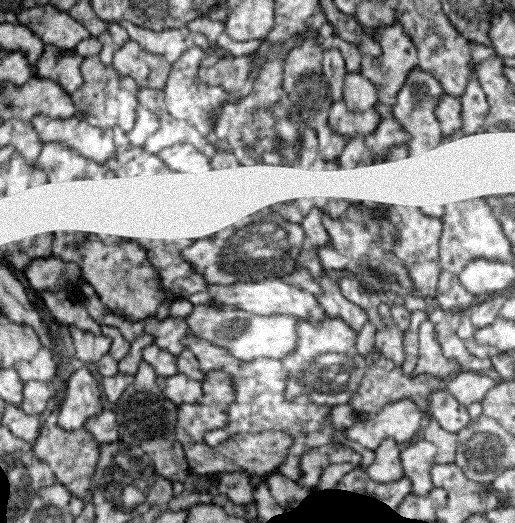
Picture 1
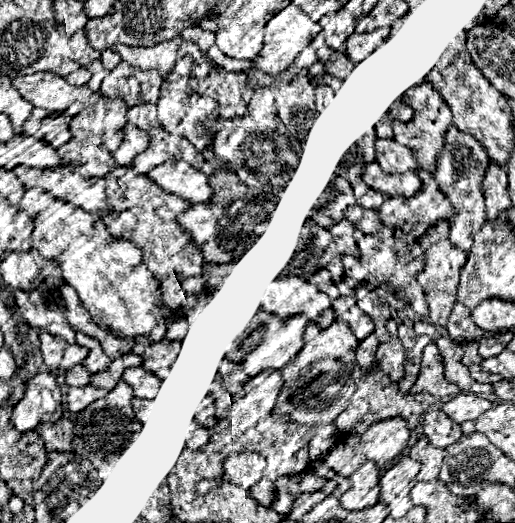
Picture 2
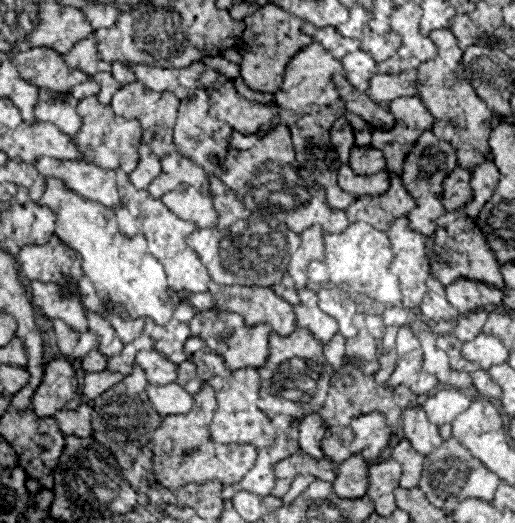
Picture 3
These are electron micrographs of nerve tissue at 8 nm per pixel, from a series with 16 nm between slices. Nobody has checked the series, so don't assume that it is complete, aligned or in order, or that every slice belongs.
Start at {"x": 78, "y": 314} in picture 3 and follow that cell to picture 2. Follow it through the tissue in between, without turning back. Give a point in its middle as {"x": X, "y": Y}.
{"x": 39, "y": 312}

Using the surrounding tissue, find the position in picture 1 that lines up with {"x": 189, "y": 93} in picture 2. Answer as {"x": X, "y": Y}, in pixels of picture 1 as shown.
{"x": 196, "y": 82}

